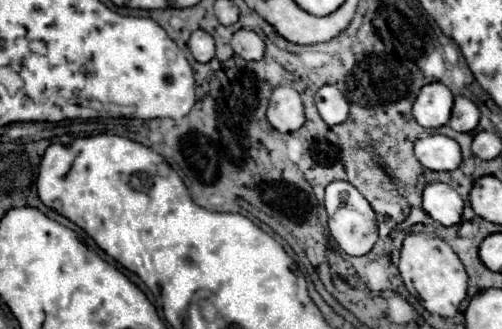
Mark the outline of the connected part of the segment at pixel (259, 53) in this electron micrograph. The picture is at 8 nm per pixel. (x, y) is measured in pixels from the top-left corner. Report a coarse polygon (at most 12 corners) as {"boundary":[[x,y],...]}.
{"boundary":[[237,30],[231,48],[245,60],[261,60],[263,40],[251,30]]}

